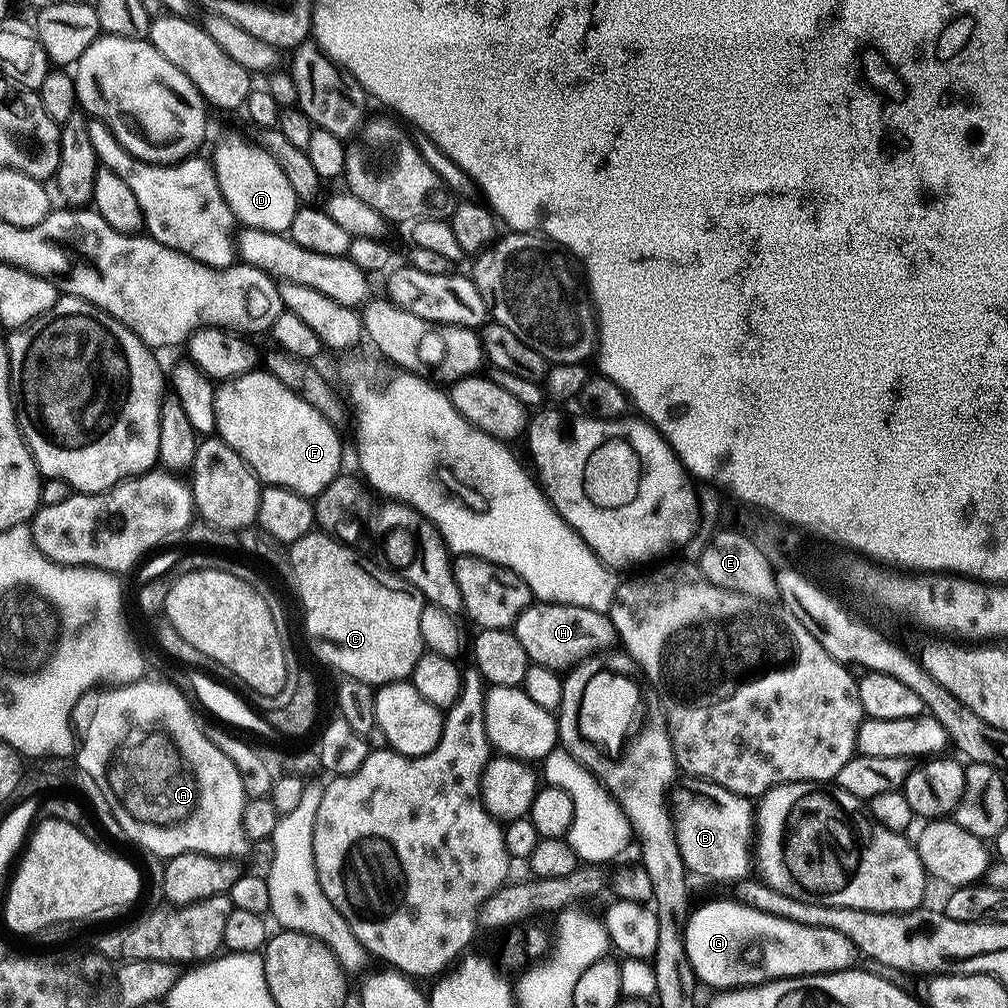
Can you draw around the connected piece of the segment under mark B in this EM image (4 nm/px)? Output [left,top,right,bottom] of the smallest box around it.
[670,778,753,880]

